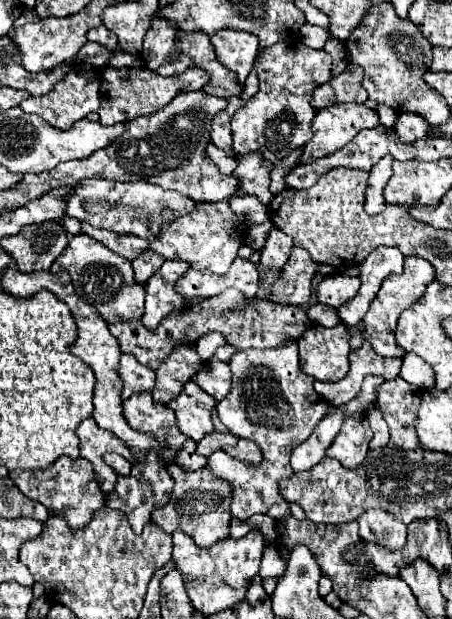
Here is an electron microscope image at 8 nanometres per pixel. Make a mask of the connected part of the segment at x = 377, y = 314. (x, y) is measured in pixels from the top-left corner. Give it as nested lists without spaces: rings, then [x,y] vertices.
[[[406,257],[404,259],[404,271],[400,275],[392,273],[390,277],[386,277],[386,281],[382,281],[382,287],[380,287],[378,295],[372,301],[370,311],[364,317],[366,341],[370,341],[372,349],[378,355],[382,355],[382,357],[398,357],[398,359],[402,359],[406,355],[406,351],[396,343],[396,335],[394,335],[396,321],[398,321],[398,317],[400,317],[400,313],[404,309],[408,309],[414,301],[418,301],[418,297],[422,297],[422,289],[426,289],[426,285],[430,281],[434,281],[434,277],[436,277],[436,271],[426,259]]]

